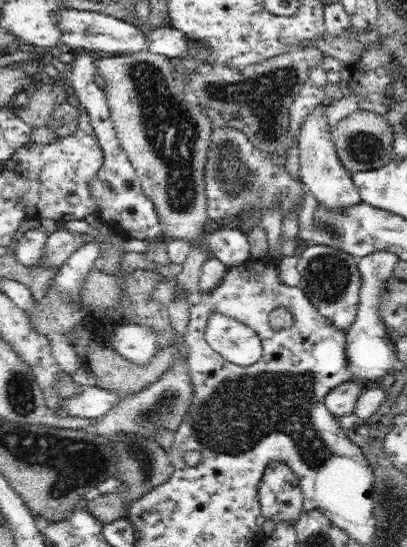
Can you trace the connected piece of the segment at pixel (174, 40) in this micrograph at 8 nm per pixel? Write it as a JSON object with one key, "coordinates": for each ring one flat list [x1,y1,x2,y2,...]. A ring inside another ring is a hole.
{"coordinates":[[170,25,154,29,147,35,149,51,168,58,183,56,187,53,188,37,180,29]]}

